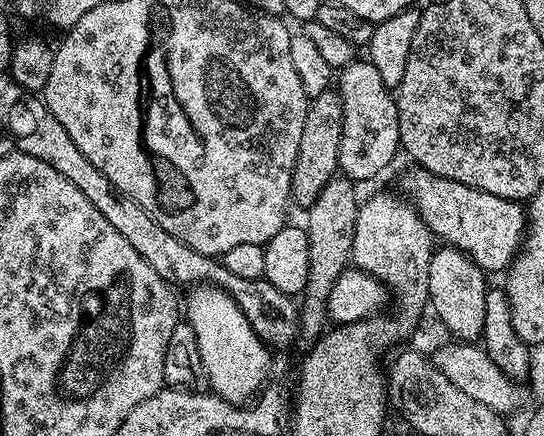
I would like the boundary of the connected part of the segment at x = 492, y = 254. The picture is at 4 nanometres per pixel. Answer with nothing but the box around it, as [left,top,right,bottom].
[402,167,528,275]

